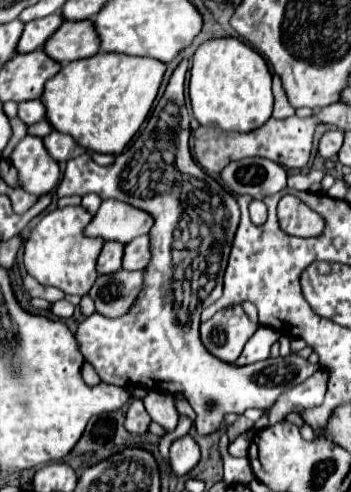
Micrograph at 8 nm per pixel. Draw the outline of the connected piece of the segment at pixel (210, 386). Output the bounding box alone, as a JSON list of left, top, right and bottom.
[57,59,319,435]

